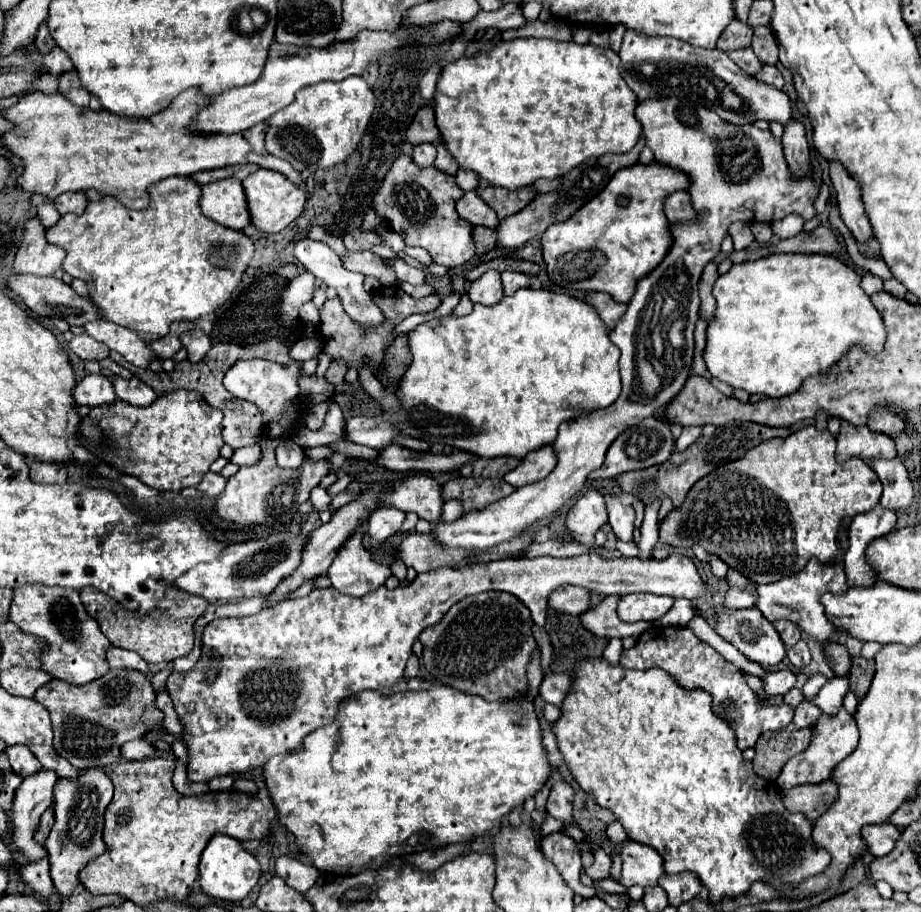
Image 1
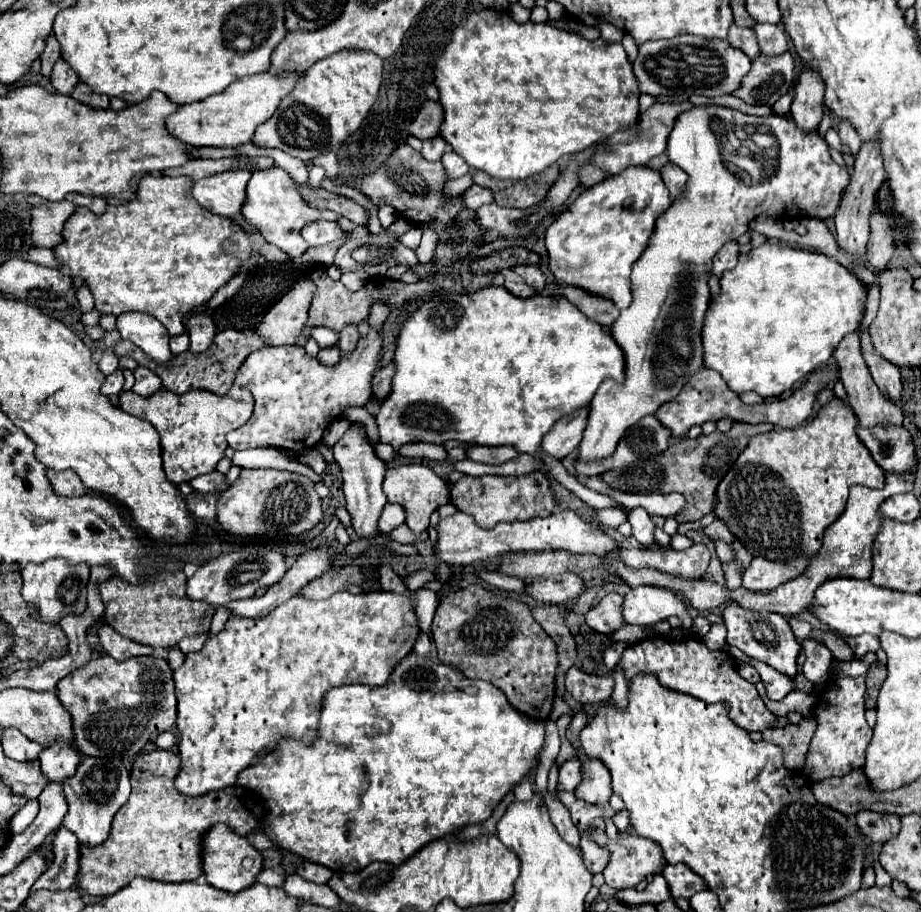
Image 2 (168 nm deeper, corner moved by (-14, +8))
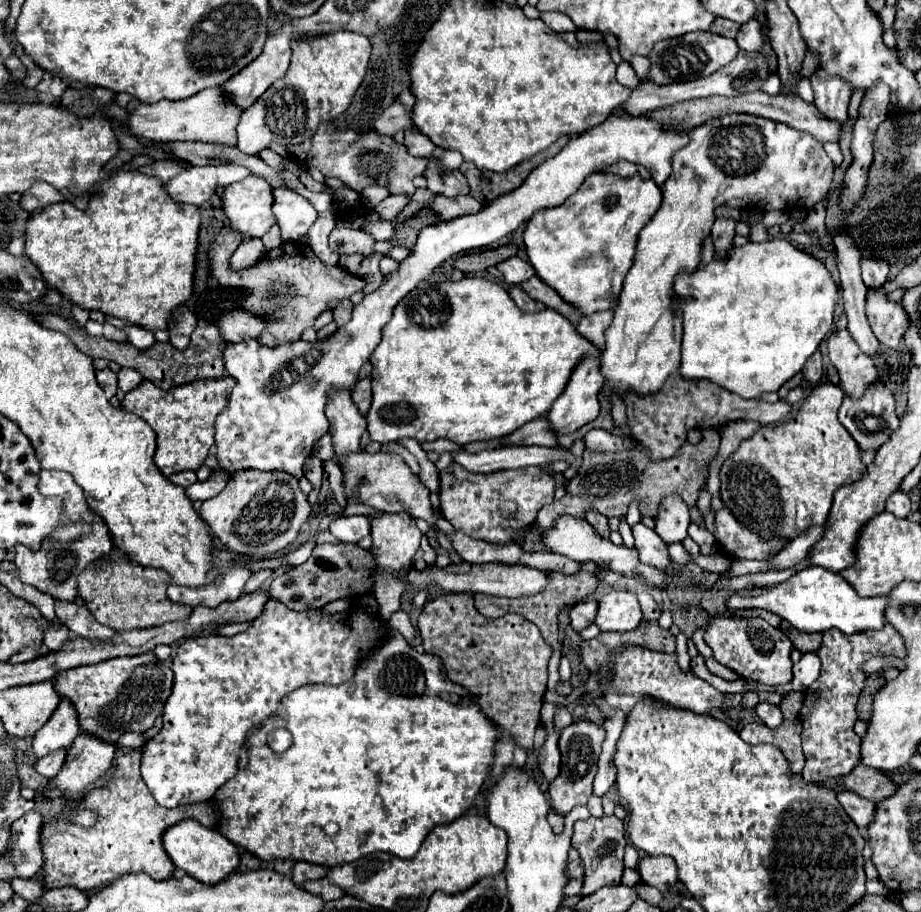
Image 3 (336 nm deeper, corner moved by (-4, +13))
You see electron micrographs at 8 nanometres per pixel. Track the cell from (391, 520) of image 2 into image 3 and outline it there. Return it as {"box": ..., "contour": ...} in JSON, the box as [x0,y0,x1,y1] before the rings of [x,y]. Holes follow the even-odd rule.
{"box":[330,516,370,542],"contour":[[[346,516],[338,518],[336,522],[330,524],[330,532],[340,540],[340,542],[360,542],[364,536],[370,534],[370,516]]]}

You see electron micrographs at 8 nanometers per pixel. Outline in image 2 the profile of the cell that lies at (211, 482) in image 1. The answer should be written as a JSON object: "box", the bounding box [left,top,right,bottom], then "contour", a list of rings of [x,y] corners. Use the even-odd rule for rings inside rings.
{"box":[190,471,224,493],"contour":[[[212,471],[212,473],[206,473],[206,475],[198,475],[190,481],[190,487],[196,491],[196,493],[214,493],[216,489],[224,487],[224,475],[218,473],[218,471]]]}

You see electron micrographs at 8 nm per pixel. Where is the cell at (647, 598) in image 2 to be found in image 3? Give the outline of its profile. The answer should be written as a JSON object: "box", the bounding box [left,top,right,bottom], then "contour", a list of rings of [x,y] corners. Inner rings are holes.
{"box":[596,590,642,632],"contour":[[[612,590],[598,602],[596,624],[600,630],[628,632],[634,630],[642,620],[642,610],[634,592]]]}

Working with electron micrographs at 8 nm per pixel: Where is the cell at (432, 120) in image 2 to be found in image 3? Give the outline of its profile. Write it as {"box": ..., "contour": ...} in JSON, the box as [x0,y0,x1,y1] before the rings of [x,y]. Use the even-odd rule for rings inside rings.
{"box":[374,102,414,136],"contour":[[[394,102],[390,108],[386,108],[374,122],[376,130],[386,136],[394,136],[398,130],[408,132],[414,128],[410,114],[406,112],[406,106],[400,102]]]}

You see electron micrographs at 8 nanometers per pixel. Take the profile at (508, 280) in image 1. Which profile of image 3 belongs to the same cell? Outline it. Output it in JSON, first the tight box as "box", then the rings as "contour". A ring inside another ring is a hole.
{"box":[498,256,534,284],"contour":[[[518,256],[500,262],[498,270],[502,272],[502,276],[504,276],[504,280],[508,284],[522,284],[524,280],[528,280],[534,274],[534,268],[528,262],[524,262],[522,258],[518,258]]]}

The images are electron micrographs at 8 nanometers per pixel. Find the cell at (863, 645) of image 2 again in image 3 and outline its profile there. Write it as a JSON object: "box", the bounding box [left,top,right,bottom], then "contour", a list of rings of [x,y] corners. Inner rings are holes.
{"box":[800,622,904,782],"contour":[[[886,622],[886,626],[878,632],[858,632],[858,634],[842,634],[840,630],[828,630],[824,632],[822,638],[822,646],[816,652],[822,660],[822,670],[820,670],[820,678],[806,690],[806,698],[804,698],[804,708],[800,712],[802,718],[802,750],[806,756],[806,766],[802,770],[802,778],[806,782],[820,782],[826,776],[844,776],[848,774],[858,762],[860,762],[860,736],[854,732],[854,722],[856,722],[856,700],[858,694],[864,686],[864,678],[866,674],[862,672],[862,664],[872,658],[872,656],[880,656],[880,654],[892,654],[898,658],[904,658],[904,640],[902,636]]]}

